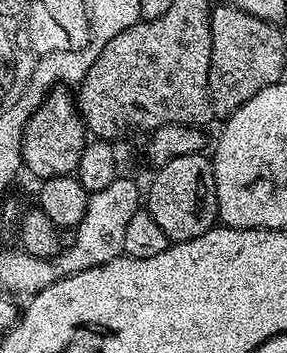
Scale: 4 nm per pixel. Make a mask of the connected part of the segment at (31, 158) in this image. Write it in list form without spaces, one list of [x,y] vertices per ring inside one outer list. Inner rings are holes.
[[[58,85],[51,89],[43,102],[33,108],[26,128],[22,131],[22,166],[31,171],[38,181],[74,175],[80,165],[80,153],[84,153],[88,142],[86,124],[78,114],[75,96]]]

